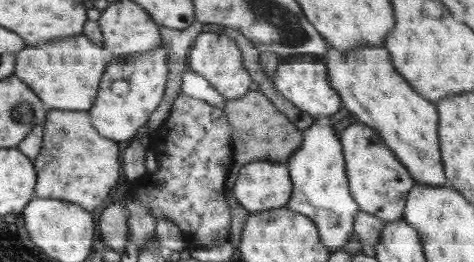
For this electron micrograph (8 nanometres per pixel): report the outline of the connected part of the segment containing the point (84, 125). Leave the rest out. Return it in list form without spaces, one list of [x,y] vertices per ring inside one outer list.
[[[51,109],[47,116],[40,153],[33,159],[39,171],[36,197],[61,198],[96,211],[120,177],[118,143],[94,131],[87,111]]]

